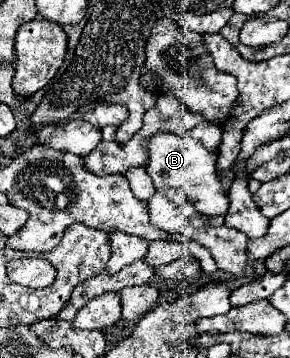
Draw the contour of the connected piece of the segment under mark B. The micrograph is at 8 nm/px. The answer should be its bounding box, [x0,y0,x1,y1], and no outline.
[147,133,229,215]

